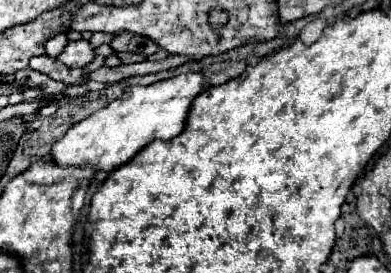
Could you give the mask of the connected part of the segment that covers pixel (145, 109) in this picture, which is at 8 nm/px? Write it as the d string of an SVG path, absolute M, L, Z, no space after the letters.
M188 72L150 86L130 86L122 98L74 124L52 146L52 162L64 168L90 166L96 172L112 172L130 162L152 140L168 142L176 138L186 126L186 114L192 100L202 92L202 80L200 72Z

